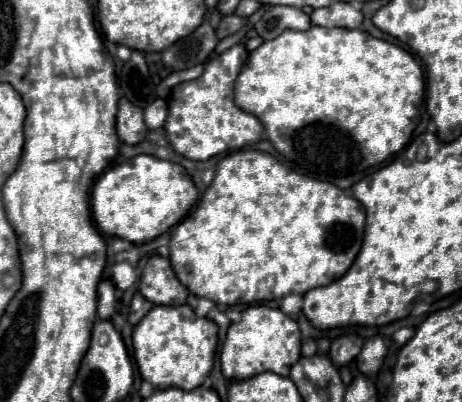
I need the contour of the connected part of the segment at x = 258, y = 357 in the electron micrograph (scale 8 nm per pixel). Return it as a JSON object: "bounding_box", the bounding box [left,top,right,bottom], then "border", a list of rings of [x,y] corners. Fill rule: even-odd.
{"bounding_box":[220,306,300,380],"border":[[[248,306],[242,312],[242,320],[230,324],[226,342],[222,346],[220,362],[226,378],[244,380],[260,372],[274,372],[288,376],[292,364],[300,358],[300,328],[298,324],[284,314],[280,308],[272,306]]]}

